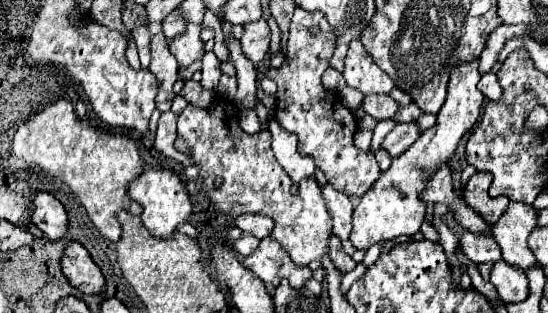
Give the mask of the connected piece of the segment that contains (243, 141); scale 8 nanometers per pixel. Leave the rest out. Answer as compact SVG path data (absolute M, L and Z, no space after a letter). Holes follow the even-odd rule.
M213 98L207 108L187 104L187 108L179 114L177 136L181 136L187 144L187 156L199 170L213 208L229 222L235 222L235 218L247 212L271 216L275 228L269 236L285 248L297 266L309 266L309 262L321 260L329 254L327 238L331 232L331 214L321 198L317 180L301 180L297 184L297 192L293 194L293 180L275 158L269 132L243 132L239 112L233 102ZM215 180L219 180L221 186L215 186Z

